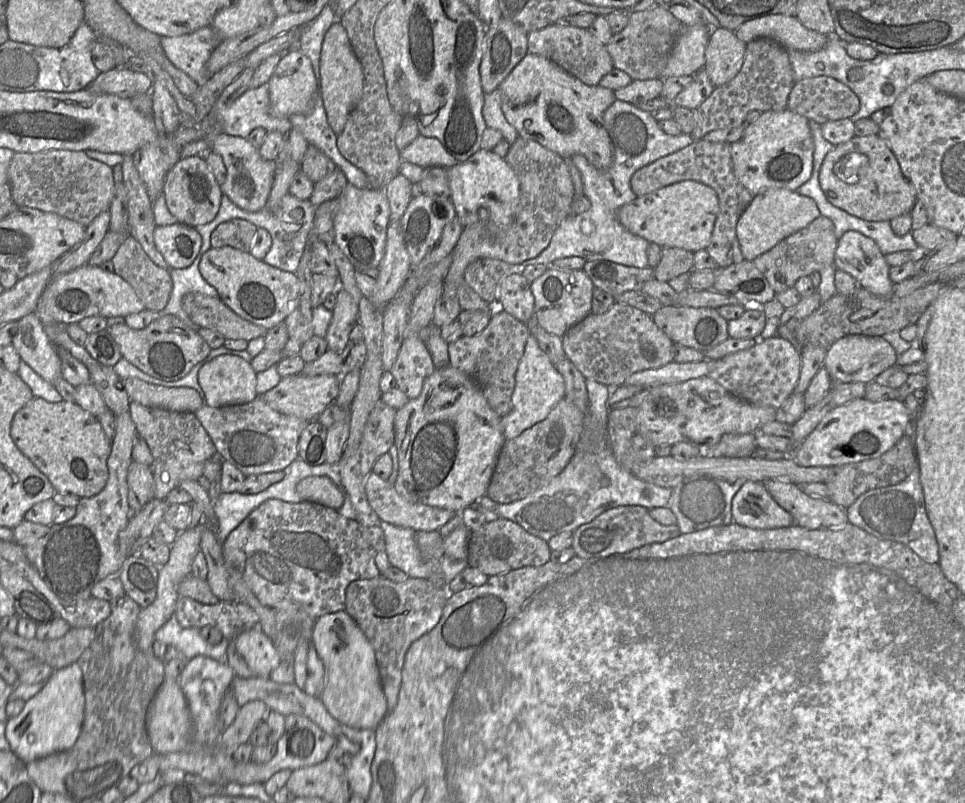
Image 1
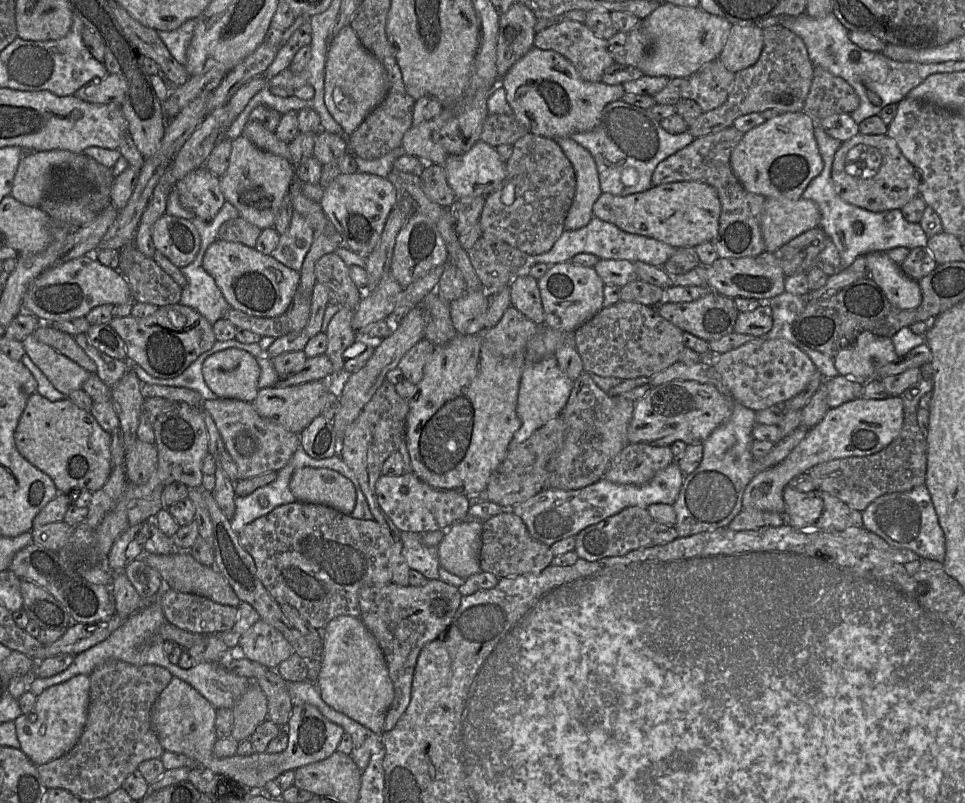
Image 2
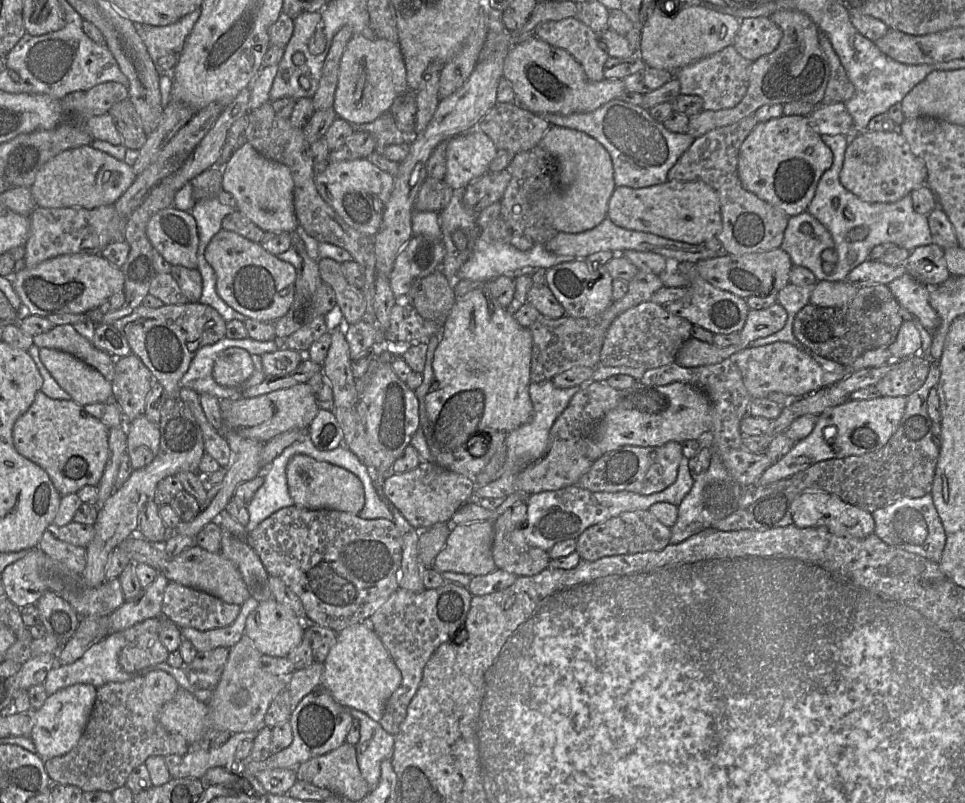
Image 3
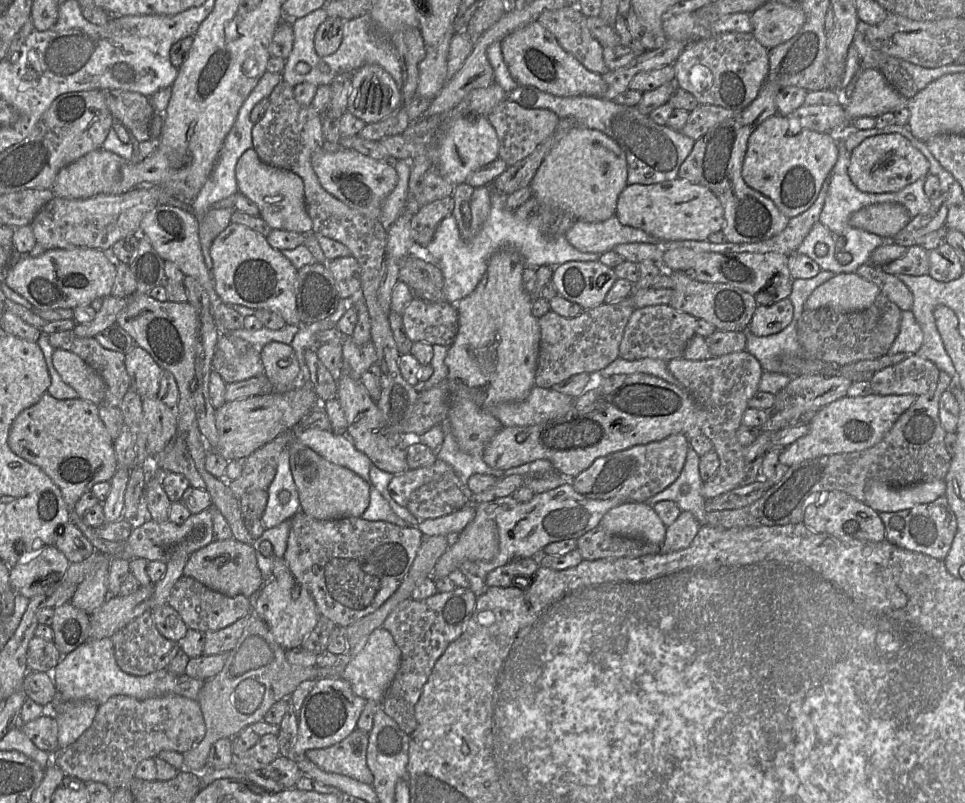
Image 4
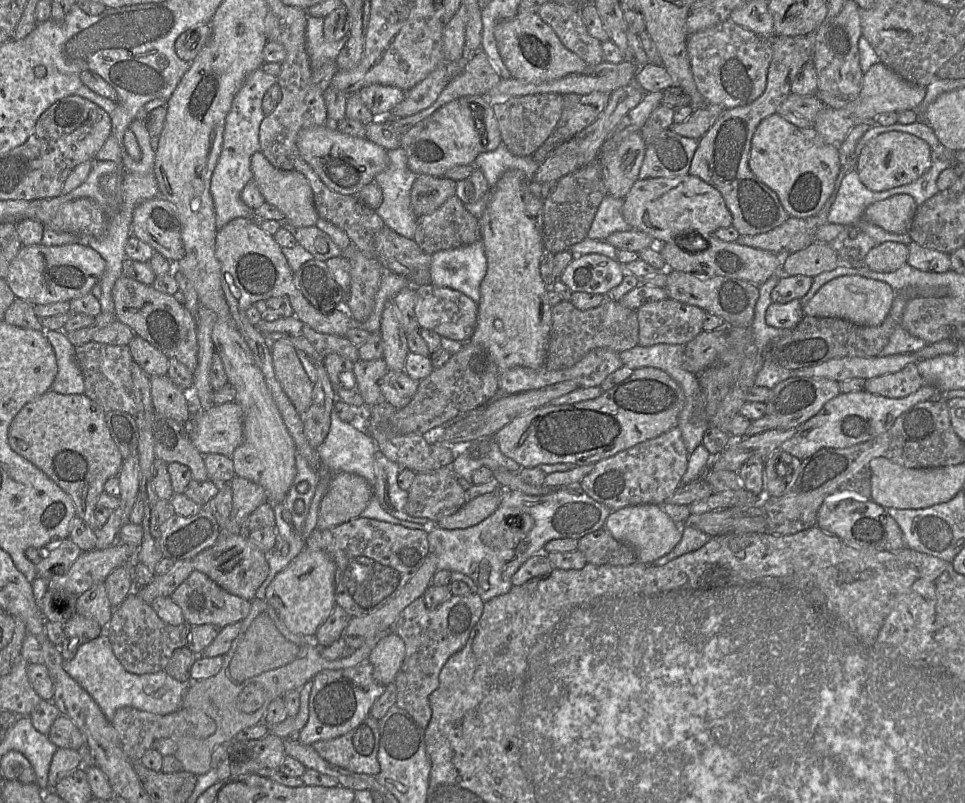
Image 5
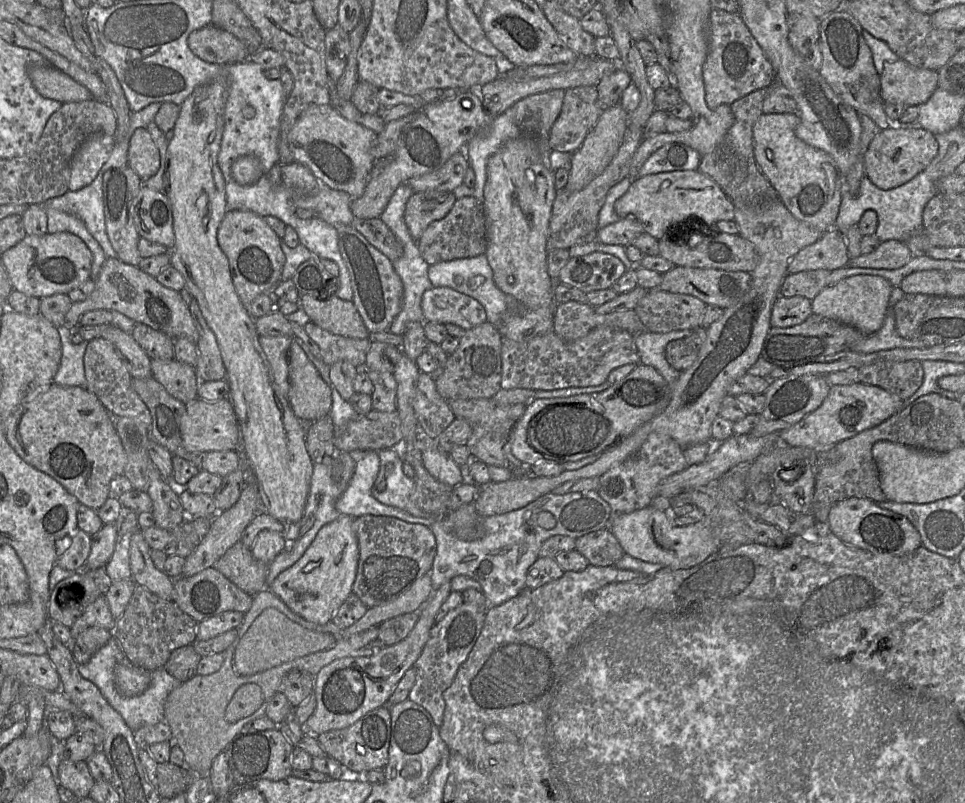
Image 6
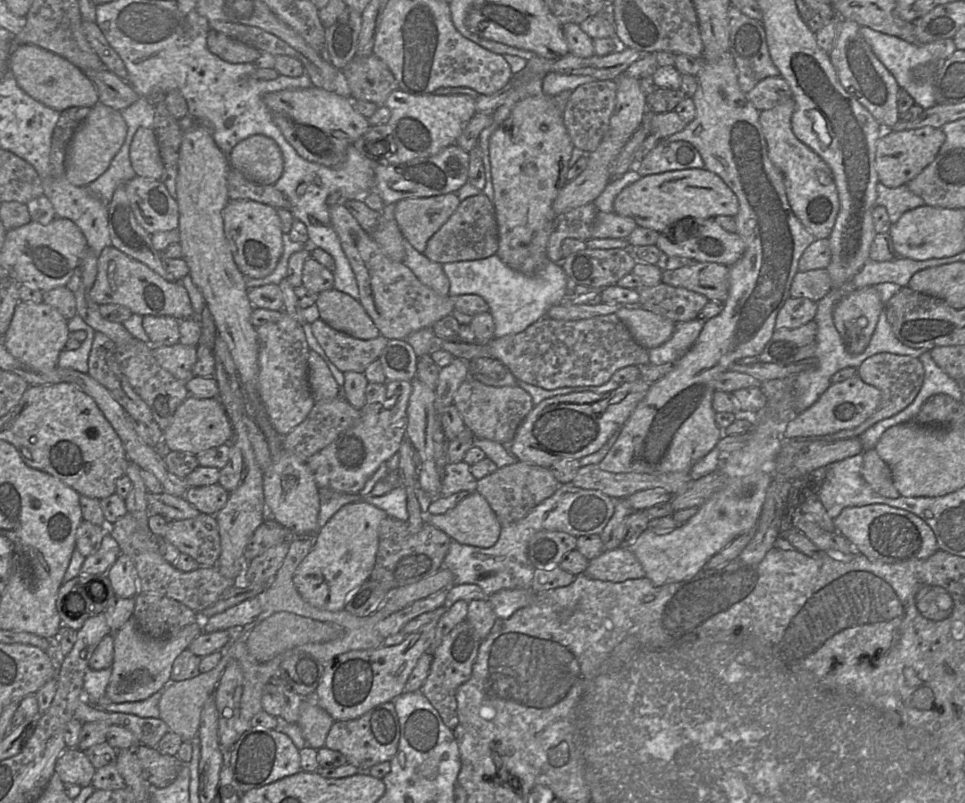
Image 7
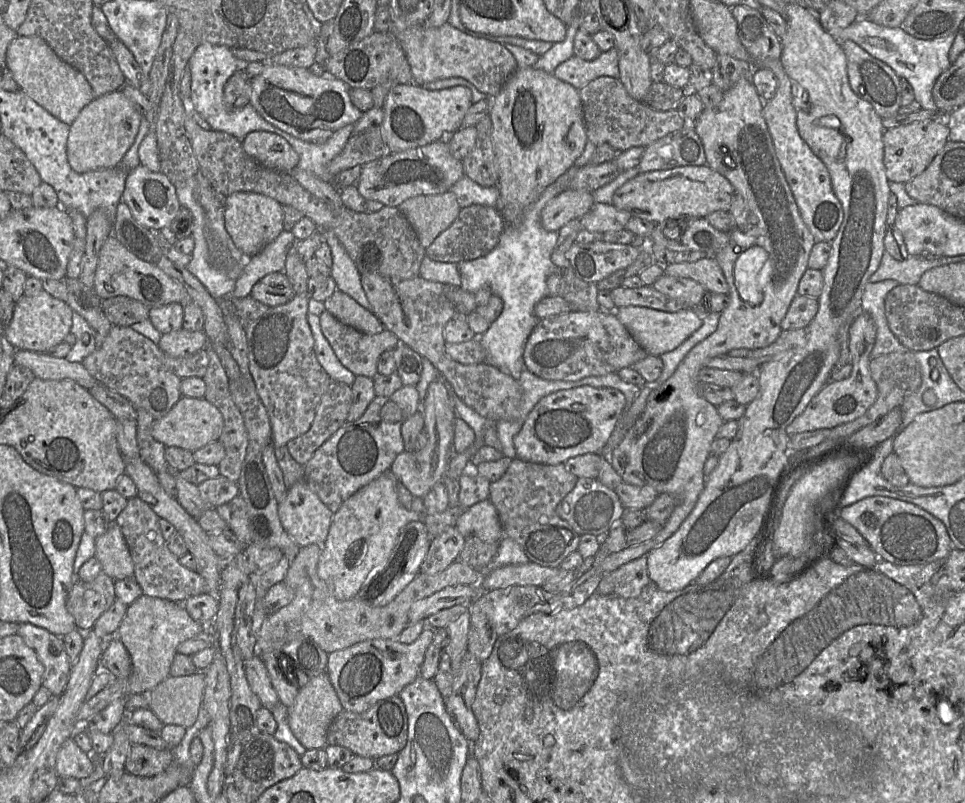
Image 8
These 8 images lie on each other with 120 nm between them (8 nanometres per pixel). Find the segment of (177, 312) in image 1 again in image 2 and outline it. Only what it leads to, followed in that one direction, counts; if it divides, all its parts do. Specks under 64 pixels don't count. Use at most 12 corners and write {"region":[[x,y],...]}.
{"region":[[203,253],[181,268],[179,304],[214,324],[232,308],[202,266]]}

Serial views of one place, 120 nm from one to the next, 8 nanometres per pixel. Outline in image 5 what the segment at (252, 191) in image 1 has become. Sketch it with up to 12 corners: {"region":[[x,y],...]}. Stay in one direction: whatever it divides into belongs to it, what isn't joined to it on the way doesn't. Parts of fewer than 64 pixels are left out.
{"region":[[261,152],[250,162],[265,202],[287,227],[315,226],[312,188],[295,170]]}

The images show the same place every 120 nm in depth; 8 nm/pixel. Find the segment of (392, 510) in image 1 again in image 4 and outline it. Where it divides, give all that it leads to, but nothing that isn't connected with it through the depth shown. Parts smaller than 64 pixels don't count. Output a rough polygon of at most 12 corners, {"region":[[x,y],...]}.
{"region":[[442,460],[394,475],[391,498],[407,506],[413,491],[453,468]]}

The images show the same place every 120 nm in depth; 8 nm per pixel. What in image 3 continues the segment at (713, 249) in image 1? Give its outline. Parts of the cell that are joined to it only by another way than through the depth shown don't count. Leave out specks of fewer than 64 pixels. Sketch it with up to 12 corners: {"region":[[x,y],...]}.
{"region":[[751,114],[695,138],[667,174],[720,198],[728,255],[780,247],[788,216],[744,189]]}

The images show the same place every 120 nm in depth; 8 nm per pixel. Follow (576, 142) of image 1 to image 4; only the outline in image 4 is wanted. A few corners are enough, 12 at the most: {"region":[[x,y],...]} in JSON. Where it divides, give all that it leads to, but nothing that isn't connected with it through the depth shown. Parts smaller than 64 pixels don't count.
{"region":[[538,20],[501,41],[515,81],[556,96],[602,98],[602,75]]}

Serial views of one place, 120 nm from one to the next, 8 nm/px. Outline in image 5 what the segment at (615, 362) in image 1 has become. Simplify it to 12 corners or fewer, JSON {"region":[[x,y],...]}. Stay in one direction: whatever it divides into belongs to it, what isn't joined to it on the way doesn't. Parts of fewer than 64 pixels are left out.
{"region":[[671,298],[636,310],[638,345],[687,344],[705,311]]}

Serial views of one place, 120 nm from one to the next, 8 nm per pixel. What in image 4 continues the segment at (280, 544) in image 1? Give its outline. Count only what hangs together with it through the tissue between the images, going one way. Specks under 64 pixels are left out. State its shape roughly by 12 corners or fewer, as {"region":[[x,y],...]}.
{"region":[[299,512],[283,558],[340,628],[377,610],[425,538]]}

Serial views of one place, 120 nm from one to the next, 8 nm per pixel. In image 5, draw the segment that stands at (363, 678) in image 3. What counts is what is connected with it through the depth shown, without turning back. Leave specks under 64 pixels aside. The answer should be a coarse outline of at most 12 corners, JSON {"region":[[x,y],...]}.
{"region":[[388,633],[372,649],[373,677],[388,686],[405,658],[405,643]]}

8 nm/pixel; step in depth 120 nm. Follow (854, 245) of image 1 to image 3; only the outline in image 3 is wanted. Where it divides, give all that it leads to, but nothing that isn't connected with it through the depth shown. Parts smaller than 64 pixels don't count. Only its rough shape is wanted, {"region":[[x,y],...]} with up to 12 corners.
{"region":[[905,273],[888,283],[897,302],[930,333],[940,318],[926,284]]}

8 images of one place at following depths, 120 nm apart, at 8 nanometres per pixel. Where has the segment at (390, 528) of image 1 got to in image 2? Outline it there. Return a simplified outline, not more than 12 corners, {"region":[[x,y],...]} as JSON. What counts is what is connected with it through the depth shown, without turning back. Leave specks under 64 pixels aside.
{"region":[[401,531],[402,555],[411,569],[439,579],[438,547],[422,534]]}

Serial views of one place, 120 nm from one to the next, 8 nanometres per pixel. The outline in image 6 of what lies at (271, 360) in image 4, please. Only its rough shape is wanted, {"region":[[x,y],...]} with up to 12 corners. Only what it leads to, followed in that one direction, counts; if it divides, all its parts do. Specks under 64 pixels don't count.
{"region":[[295,340],[288,351],[294,415],[329,414],[332,390]]}

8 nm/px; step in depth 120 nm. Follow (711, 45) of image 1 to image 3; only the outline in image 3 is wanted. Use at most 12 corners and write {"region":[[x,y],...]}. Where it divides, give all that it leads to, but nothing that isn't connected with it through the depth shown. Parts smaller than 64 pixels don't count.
{"region":[[770,17],[741,20],[732,45],[754,62],[773,52],[782,30]]}

